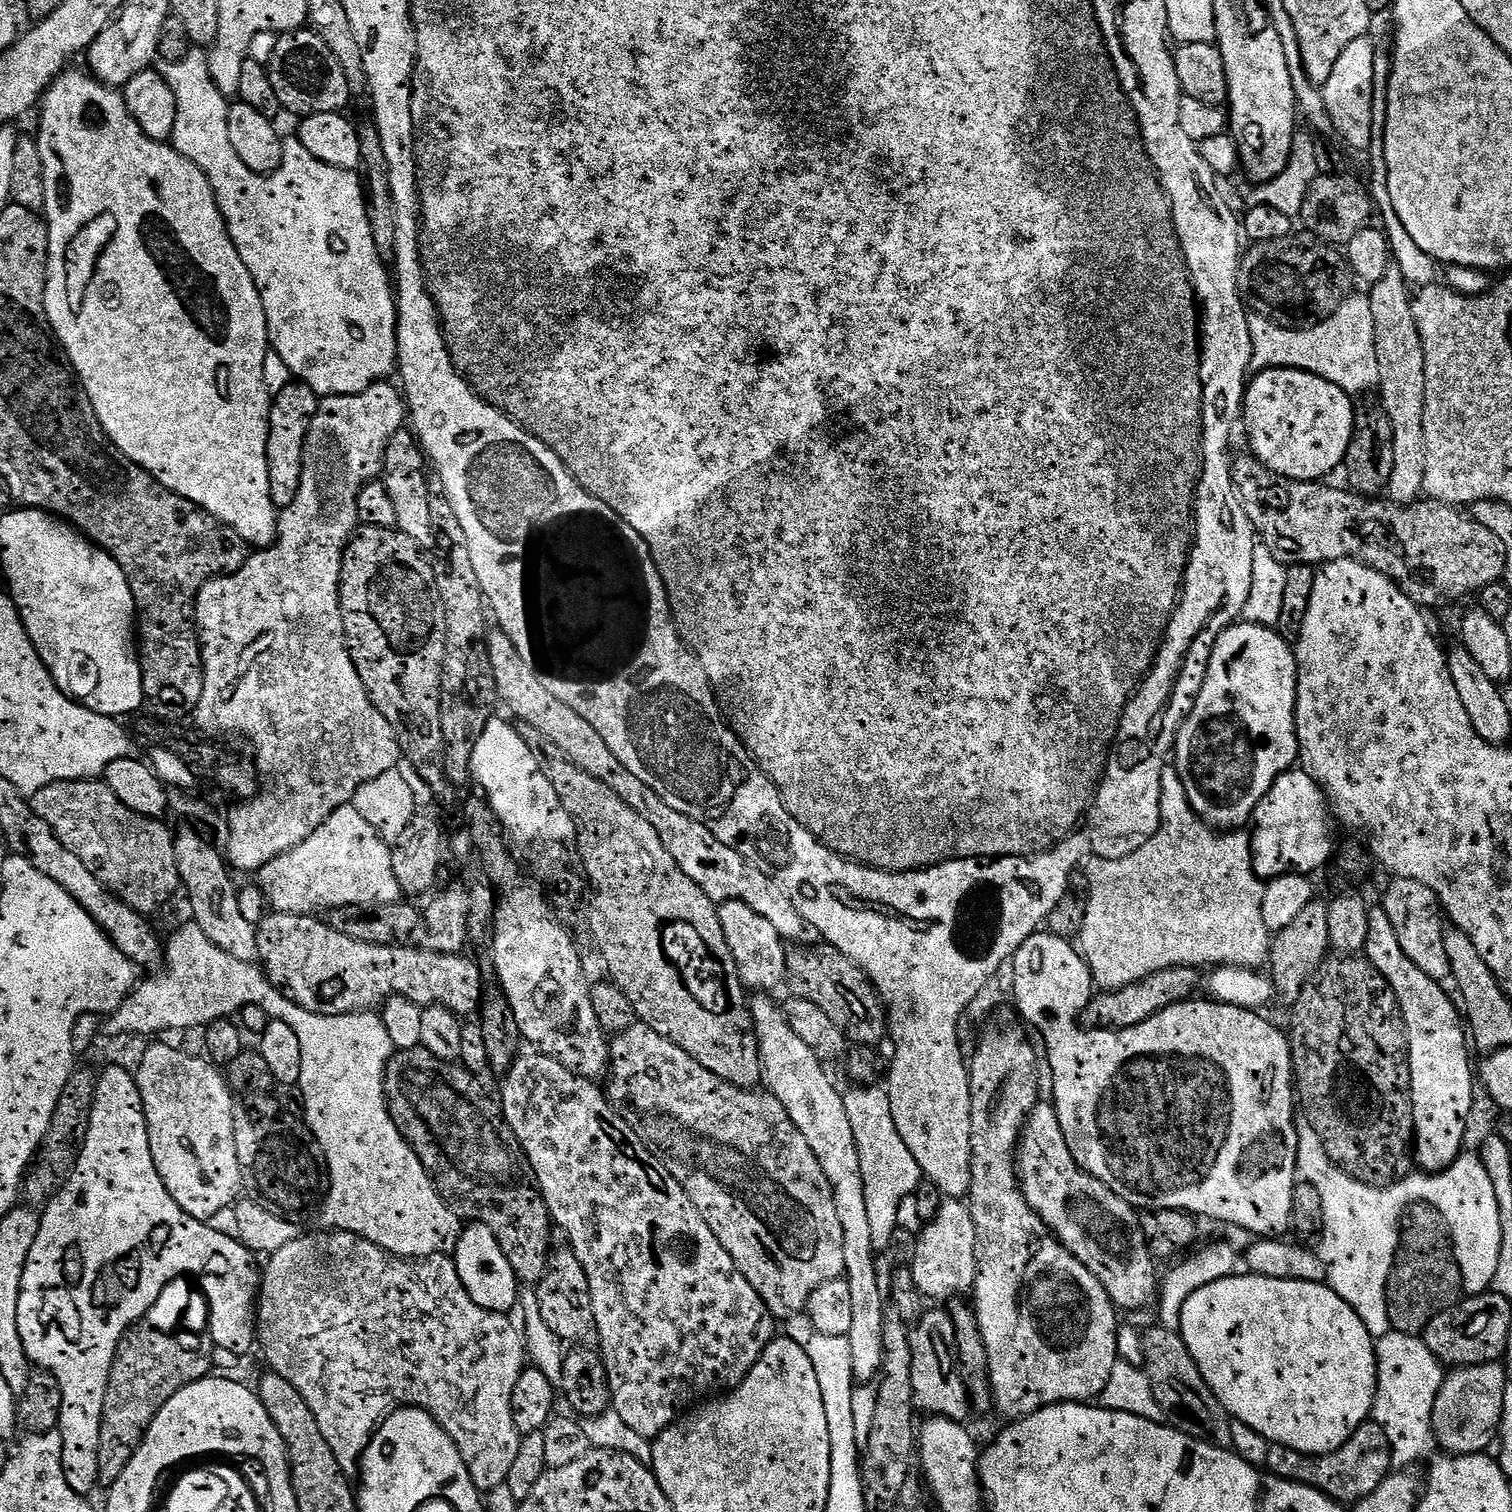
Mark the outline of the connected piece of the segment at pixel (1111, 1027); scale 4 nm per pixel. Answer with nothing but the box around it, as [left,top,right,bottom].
[1079,968,1202,1032]

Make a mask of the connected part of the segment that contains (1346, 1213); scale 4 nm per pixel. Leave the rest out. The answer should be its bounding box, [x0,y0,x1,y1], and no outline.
[1296,1122,1502,1338]

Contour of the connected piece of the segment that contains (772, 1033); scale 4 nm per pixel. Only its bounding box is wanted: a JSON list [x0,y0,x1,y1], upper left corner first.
[751,994,886,1382]

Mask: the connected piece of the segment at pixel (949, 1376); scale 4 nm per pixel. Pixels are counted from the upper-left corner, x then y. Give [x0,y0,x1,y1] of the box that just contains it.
[908,1311,970,1424]

